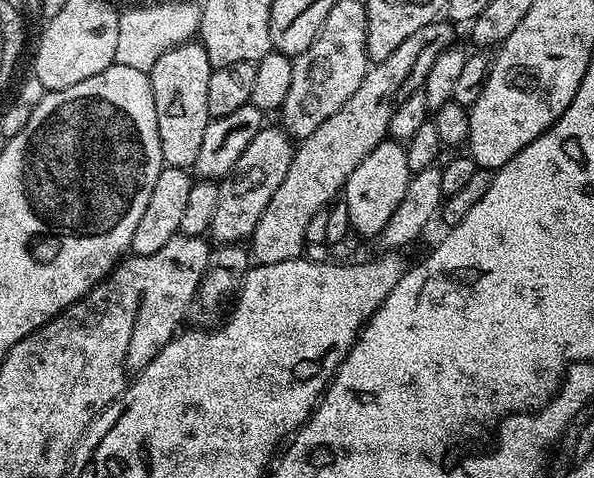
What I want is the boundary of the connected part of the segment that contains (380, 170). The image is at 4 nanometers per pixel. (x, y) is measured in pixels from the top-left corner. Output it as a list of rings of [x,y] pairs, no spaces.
[[[389,137],[384,142],[378,144],[350,173],[350,177],[344,182],[342,192],[342,202],[350,213],[352,230],[356,231],[361,237],[378,237],[382,229],[386,229],[386,221],[398,209],[398,201],[406,197],[406,185],[412,180],[414,172],[410,165],[406,165],[406,153],[404,152],[405,144],[396,142]]]

